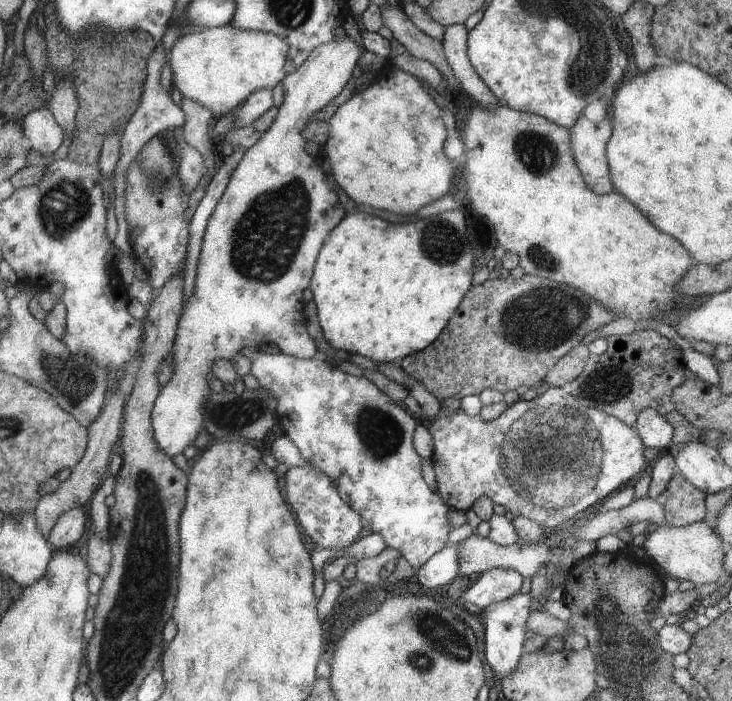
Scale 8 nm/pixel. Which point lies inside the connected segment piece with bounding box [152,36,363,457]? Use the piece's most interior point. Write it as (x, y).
(262, 240)

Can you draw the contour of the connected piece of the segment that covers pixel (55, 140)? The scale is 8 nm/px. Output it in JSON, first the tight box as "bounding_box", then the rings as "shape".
{"bounding_box":[22,106,65,154],"shape":[[[48,106],[33,110],[22,118],[24,138],[30,148],[50,154],[58,150],[65,134]]]}

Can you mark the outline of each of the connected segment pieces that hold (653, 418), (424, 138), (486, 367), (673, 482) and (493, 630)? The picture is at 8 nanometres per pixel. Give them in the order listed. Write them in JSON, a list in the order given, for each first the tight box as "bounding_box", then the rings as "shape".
[{"bounding_box":[635,409,673,455],"shape":[[[646,409],[638,416],[635,428],[655,455],[671,449],[673,426],[665,415]]]},{"bounding_box":[324,68,455,214],"shape":[[[392,68],[362,92],[354,93],[329,118],[330,134],[324,145],[327,146],[334,180],[356,205],[366,204],[394,214],[416,214],[420,208],[450,190],[450,178],[455,172],[452,170],[452,160],[442,150],[448,134],[442,113],[417,77],[402,72],[402,69]]]},{"bounding_box":[400,273,618,401],"shape":[[[524,273],[521,278],[486,280],[465,295],[466,302],[462,302],[462,306],[458,305],[457,312],[437,340],[424,350],[405,356],[400,361],[402,368],[440,401],[451,396],[461,400],[466,395],[480,394],[484,389],[505,394],[509,390],[516,390],[522,384],[534,388],[534,384],[538,384],[549,374],[549,370],[588,332],[598,330],[618,318],[612,310],[606,309],[583,290],[534,278],[534,275],[528,273]]]},{"bounding_box":[663,470,707,526],"shape":[[[676,470],[669,480],[668,488],[663,496],[666,525],[684,526],[701,521],[707,513],[705,497],[707,494],[692,486]]]},{"bounding_box":[476,592,532,680],"shape":[[[518,592],[510,598],[488,605],[476,618],[484,636],[486,660],[490,664],[497,680],[513,673],[520,664],[522,646],[524,646],[524,624],[527,624],[532,606],[531,592]]]}]

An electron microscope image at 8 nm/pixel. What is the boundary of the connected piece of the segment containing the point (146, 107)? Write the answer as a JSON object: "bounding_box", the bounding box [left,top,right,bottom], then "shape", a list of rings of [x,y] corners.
{"bounding_box":[113,42,185,198],"shape":[[[160,42],[155,46],[147,62],[147,79],[143,84],[140,104],[121,134],[120,156],[113,170],[113,188],[116,188],[116,196],[120,196],[120,198],[122,198],[125,174],[128,172],[129,164],[137,158],[137,154],[141,152],[142,148],[164,129],[182,127],[185,123],[185,114],[181,106],[174,103],[169,92],[160,85],[160,73],[165,62],[166,54],[164,46]]]}

